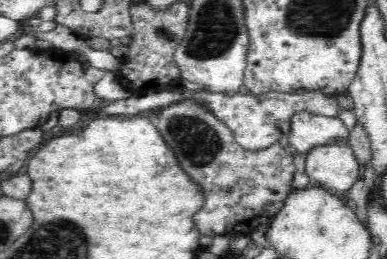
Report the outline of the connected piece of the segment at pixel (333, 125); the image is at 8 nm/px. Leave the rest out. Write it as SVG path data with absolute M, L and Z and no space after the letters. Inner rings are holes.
M308 110L294 112L288 120L285 138L296 150L304 153L318 143L325 143L330 139L348 137L348 128L338 117L325 116L324 114L311 114Z

